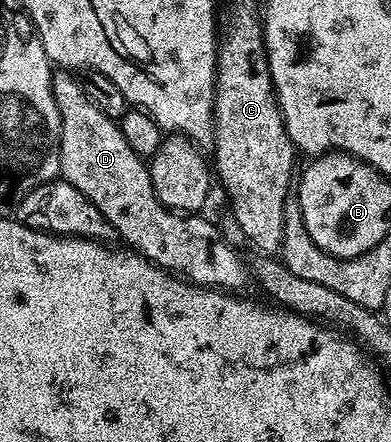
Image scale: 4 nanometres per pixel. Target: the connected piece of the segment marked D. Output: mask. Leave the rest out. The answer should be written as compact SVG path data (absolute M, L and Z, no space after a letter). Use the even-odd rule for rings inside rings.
M62 69L54 75L54 96L56 97L56 105L60 109L60 117L62 118L62 136L60 137L60 161L62 162L61 178L67 179L72 185L76 185L76 189L80 189L80 193L84 193L84 197L88 197L92 201L92 205L96 205L96 209L100 209L100 213L104 213L107 223L114 226L114 234L119 240L123 239L125 246L131 251L137 251L148 262L155 263L157 267L164 268L172 275L177 275L191 283L195 283L197 287L212 287L215 289L225 289L231 293L238 293L242 286L248 281L248 263L238 256L238 251L234 247L230 247L228 240L222 236L222 231L210 219L205 219L202 213L179 213L171 211L165 207L156 197L156 189L152 189L152 177L147 160L144 160L134 152L132 145L128 145L128 141L124 141L124 133L121 126L115 120L109 119L104 113L100 113L100 109L96 109L96 105L92 105L92 101L84 93L81 82L77 78L74 79L69 70Z

